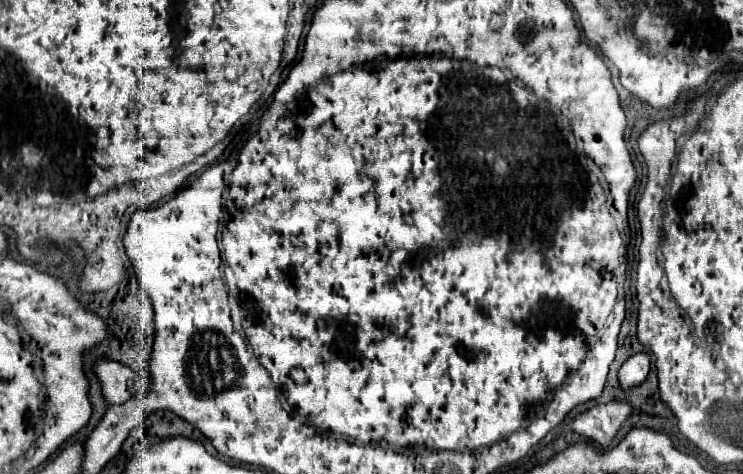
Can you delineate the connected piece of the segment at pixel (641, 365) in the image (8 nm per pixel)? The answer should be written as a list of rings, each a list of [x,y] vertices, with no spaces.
[[[635,354],[631,356],[621,368],[619,368],[619,386],[623,392],[633,390],[641,382],[647,380],[649,374],[649,356],[647,354]]]

